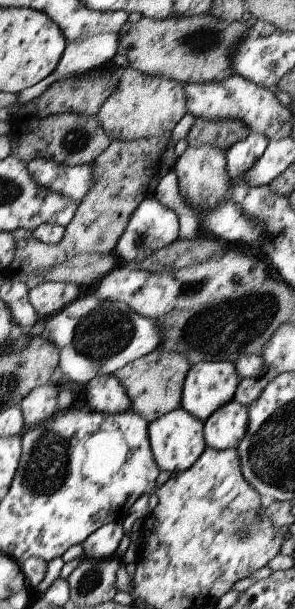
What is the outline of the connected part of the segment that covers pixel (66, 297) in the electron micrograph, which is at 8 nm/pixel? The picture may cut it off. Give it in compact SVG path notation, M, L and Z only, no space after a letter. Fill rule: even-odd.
M44 282L29 290L29 301L40 318L47 318L78 300L80 293L80 286L74 283Z

